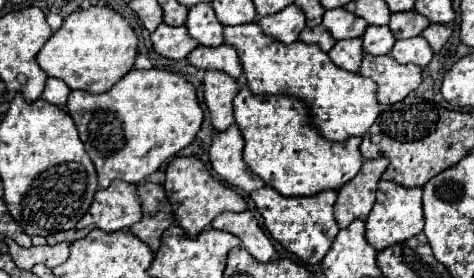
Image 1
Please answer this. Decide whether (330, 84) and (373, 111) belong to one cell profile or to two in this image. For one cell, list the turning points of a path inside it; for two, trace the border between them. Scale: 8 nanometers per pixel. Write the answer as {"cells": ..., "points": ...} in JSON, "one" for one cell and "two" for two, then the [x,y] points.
{"cells":"one","points":[[355,100],[372,104]]}

